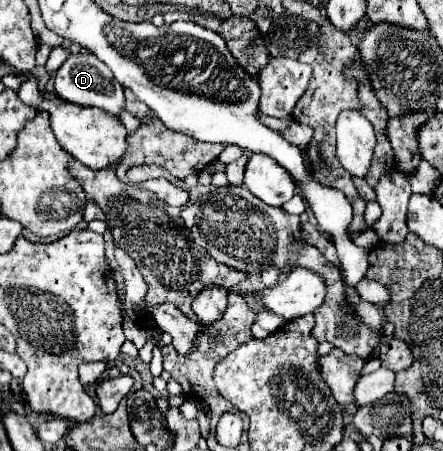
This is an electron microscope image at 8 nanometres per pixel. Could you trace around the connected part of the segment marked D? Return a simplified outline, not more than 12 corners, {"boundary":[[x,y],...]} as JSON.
{"boundary":[[93,53],[67,57],[55,93],[117,117],[123,87]]}

